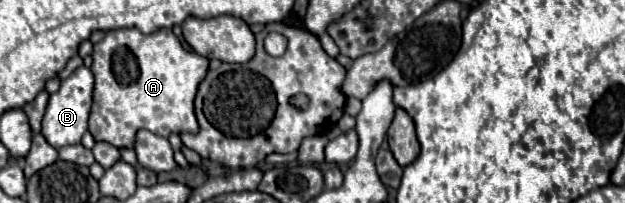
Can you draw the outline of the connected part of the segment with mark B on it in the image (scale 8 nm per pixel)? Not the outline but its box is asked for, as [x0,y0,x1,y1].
[42,67,94,149]

